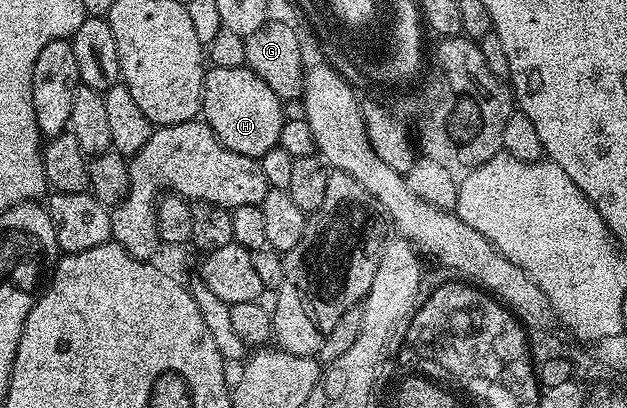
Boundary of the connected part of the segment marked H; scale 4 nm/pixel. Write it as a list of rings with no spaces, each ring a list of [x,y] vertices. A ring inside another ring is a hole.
[[[210,67],[206,69],[206,78],[202,84],[201,116],[206,124],[212,127],[212,131],[220,139],[220,143],[224,143],[224,147],[228,147],[240,155],[261,159],[268,151],[279,148],[278,141],[283,125],[282,103],[272,91],[272,87],[268,87],[268,83],[264,83],[264,79],[257,77],[251,69],[245,67],[241,69],[236,67],[220,67],[219,69]]]

